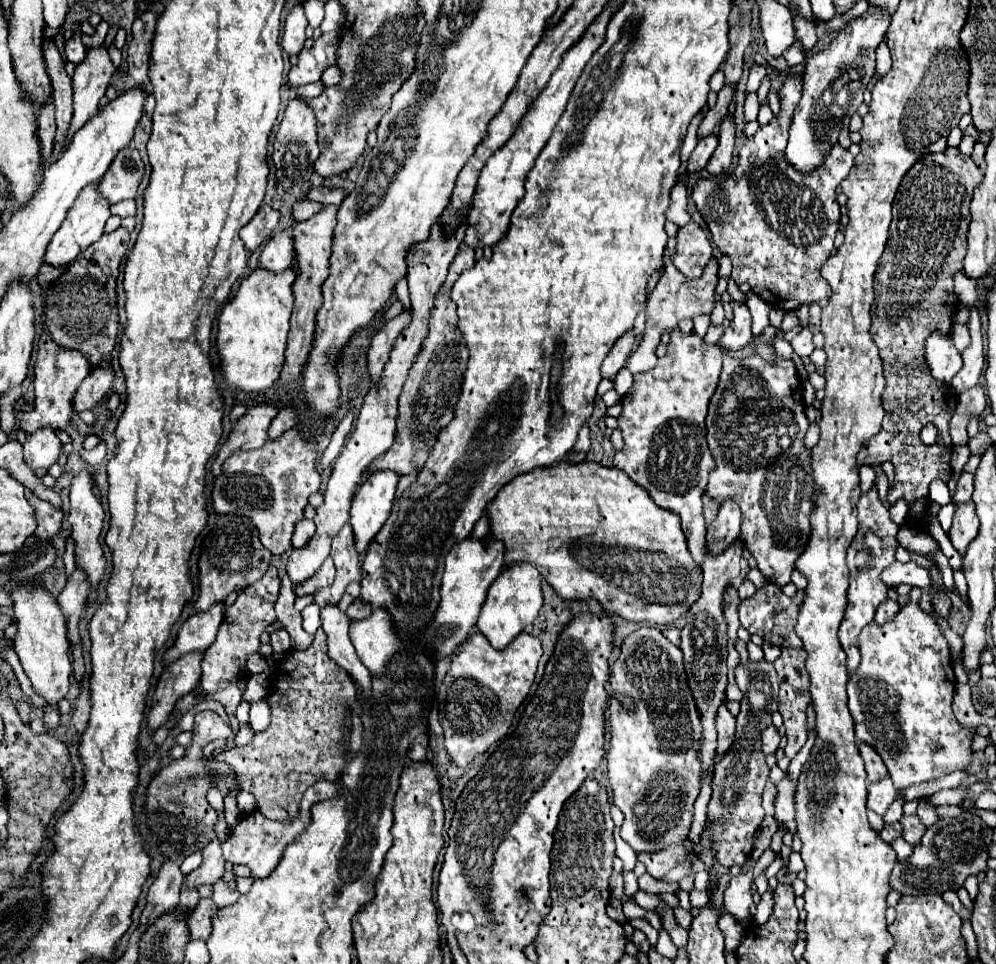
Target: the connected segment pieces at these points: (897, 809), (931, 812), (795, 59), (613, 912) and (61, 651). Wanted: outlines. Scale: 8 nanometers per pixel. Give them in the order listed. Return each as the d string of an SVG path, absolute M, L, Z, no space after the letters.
M899 791L899 795L897 795L895 801L889 805L889 809L887 809L887 813L885 813L883 819L885 819L887 823L899 821L901 815L903 815L903 805L905 805L905 797L903 797L903 791Z
M923 799L921 803L919 803L919 807L917 807L917 815L921 817L921 821L929 827L929 825L933 825L939 817L935 815L935 807L933 805L927 805L927 801Z
M797 43L797 45L793 45L793 47L785 53L785 61L789 63L789 67L795 67L797 63L803 63L803 61L805 61L805 55L801 53L801 49L803 49L803 47Z
M611 898L607 905L607 913L609 917L613 917L617 923L627 923L629 919L623 915L622 902L616 898Z
M37 585L33 591L17 589L17 593L9 593L9 597L13 599L13 611L19 627L13 639L13 649L17 651L21 665L33 683L33 691L49 703L49 707L45 707L43 719L47 729L55 729L59 725L57 701L67 695L69 677L73 673L69 659L69 641L65 637L65 617L61 617L57 597L53 597L43 585Z

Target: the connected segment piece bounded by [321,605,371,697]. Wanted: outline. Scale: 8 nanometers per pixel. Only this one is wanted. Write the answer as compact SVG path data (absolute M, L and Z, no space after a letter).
M325 605L321 609L321 627L327 635L329 657L337 661L361 687L363 695L371 695L371 673L365 669L361 659L355 653L355 647L349 639L349 619L337 605Z

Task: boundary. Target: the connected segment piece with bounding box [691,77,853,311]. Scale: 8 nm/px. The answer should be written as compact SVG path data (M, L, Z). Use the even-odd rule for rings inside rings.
M787 77L785 83L783 83L783 87L781 87L781 91L779 91L779 97L781 97L781 111L779 111L779 115L773 117L767 125L761 125L759 131L757 131L753 137L749 137L749 139L745 141L745 145L739 149L739 163L737 163L737 167L733 167L731 173L729 173L723 181L719 181L719 179L699 179L697 185L693 187L691 197L693 197L693 201L695 201L695 205L697 205L699 213L701 213L701 217L705 219L709 231L711 231L715 245L719 247L719 251L721 251L723 255L727 255L727 257L731 259L735 283L737 283L737 285L749 283L749 287L753 289L753 293L757 293L759 297L763 297L773 309L795 311L795 309L797 309L799 305L803 305L803 303L819 303L819 301L825 301L825 299L831 297L831 287L829 287L829 283L821 277L821 265L823 265L823 261L827 261L829 253L833 251L835 233L837 233L837 229L839 229L839 217L841 217L841 213L839 213L839 203L837 203L837 193L835 193L835 189L839 187L839 183L841 183L841 181L847 177L847 173L851 171L851 167L853 167L853 155L837 143L837 145L833 145L833 149L825 155L825 161L821 163L821 169L817 169L813 175L797 173L797 171L795 171L791 165L787 165L787 161L785 161L785 145L787 145L787 137L789 137L789 125L791 125L791 119L793 119L793 109L797 107L797 101L801 99L801 77Z

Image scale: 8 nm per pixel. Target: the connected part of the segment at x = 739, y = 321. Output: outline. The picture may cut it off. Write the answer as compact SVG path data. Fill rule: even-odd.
M733 301L733 315L735 317L733 317L731 325L725 329L723 337L717 343L721 349L729 349L729 351L737 351L753 339L753 335L751 335L751 313L749 313L747 305Z

